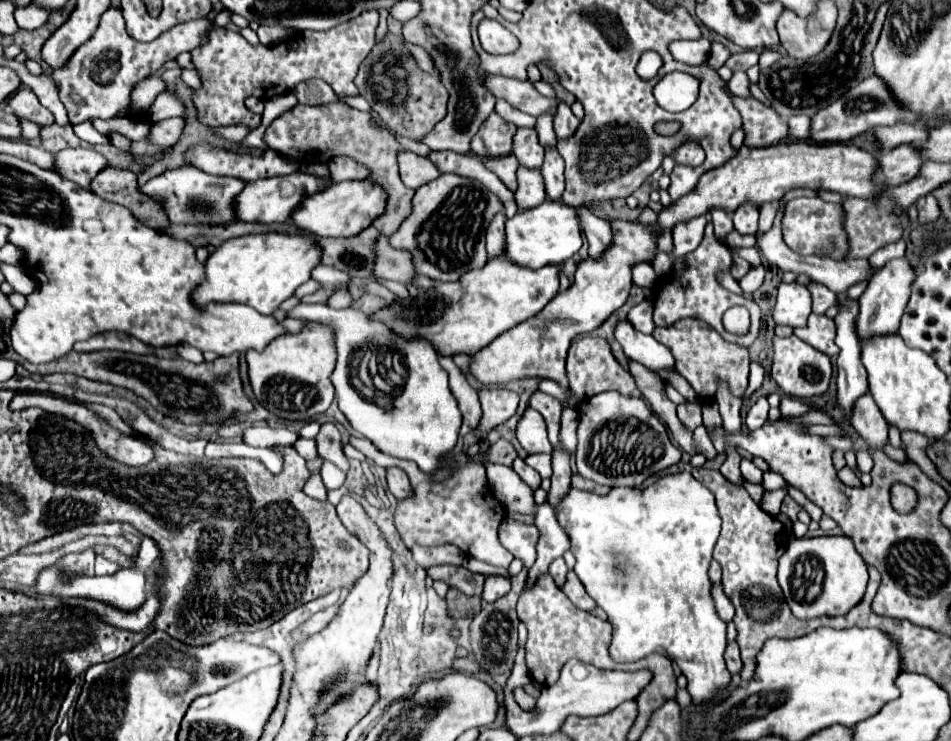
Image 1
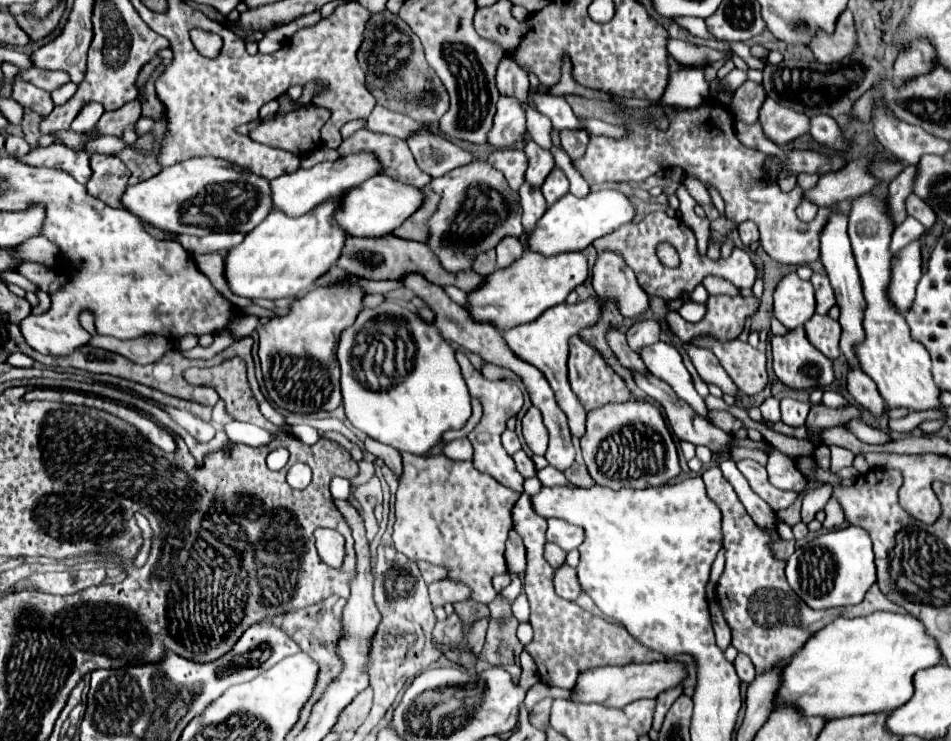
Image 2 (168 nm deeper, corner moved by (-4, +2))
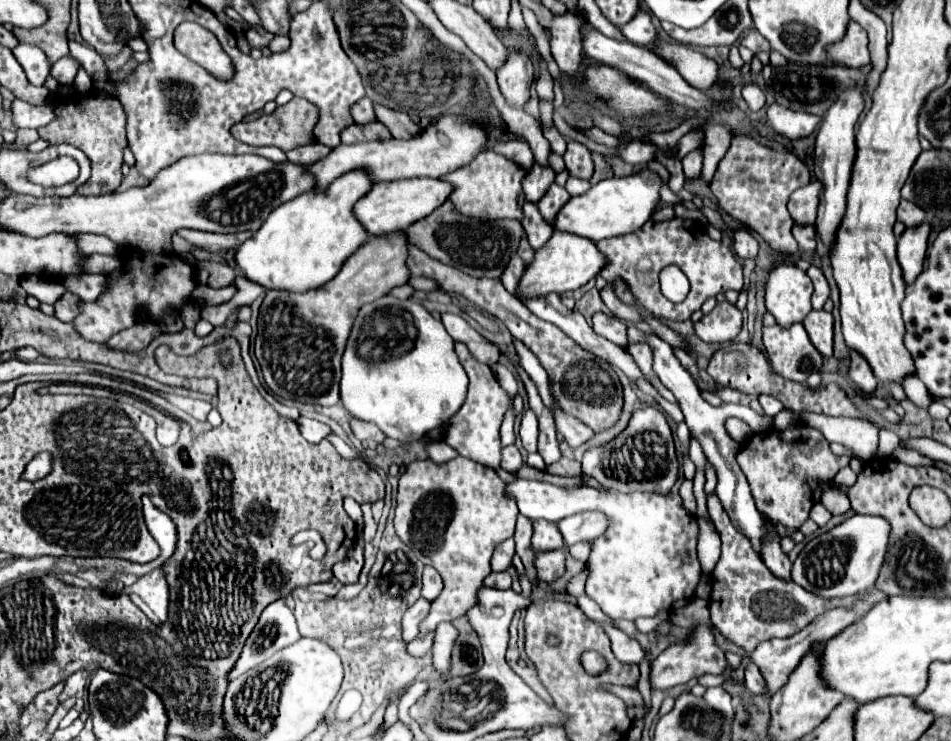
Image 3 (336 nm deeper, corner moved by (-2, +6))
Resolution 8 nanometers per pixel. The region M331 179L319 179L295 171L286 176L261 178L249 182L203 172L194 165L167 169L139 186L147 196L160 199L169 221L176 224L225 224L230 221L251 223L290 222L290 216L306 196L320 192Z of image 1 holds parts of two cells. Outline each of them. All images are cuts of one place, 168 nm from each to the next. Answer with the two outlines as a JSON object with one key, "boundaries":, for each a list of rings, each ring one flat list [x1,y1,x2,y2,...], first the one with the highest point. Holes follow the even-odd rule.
{"boundaries":[[[194,165,167,169,139,186,147,196,160,199,169,221,176,224,225,224,233,221,233,199,245,187,245,182,227,176,203,172]],[[295,171,286,176,261,178,245,183,240,194,233,199,233,219,239,222,272,223,290,222,290,216,306,196,320,192,331,184,331,179,319,179]]]}

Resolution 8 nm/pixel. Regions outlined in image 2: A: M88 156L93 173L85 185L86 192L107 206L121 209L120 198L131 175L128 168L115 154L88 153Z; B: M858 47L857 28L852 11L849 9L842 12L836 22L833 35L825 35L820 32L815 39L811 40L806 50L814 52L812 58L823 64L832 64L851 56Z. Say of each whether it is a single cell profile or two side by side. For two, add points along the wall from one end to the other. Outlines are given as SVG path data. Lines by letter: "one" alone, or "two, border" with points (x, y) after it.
A: one
B: one

